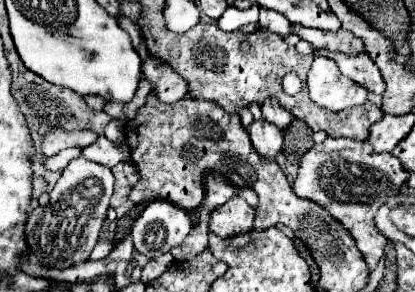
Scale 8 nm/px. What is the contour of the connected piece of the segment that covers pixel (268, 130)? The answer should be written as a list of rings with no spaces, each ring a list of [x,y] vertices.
[[[266,120],[252,122],[250,140],[252,140],[252,146],[256,148],[256,152],[266,160],[274,160],[282,152],[282,142],[284,142],[282,132]]]

